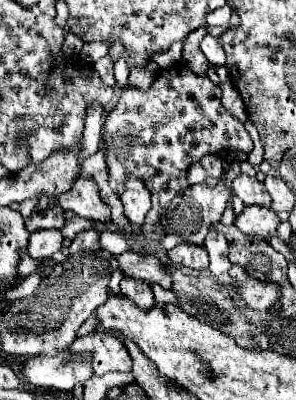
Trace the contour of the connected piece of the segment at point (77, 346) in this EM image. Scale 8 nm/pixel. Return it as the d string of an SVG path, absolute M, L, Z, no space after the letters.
M107 333L85 335L85 337L79 337L71 345L73 359L79 359L81 353L85 353L85 351L93 353L95 375L105 375L109 371L131 373L131 357L129 357L125 345Z

